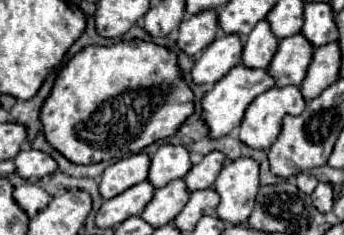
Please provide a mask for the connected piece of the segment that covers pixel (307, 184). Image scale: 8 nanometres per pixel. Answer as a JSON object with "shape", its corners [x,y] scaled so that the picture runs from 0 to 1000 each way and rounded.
{"shape":[[[875,736],[875,745],[863,745],[858,753],[858,779],[863,779],[863,796],[881,813],[881,821],[910,821],[910,804],[922,796],[922,762],[916,753],[904,753],[904,745],[892,745],[892,736]]]}

